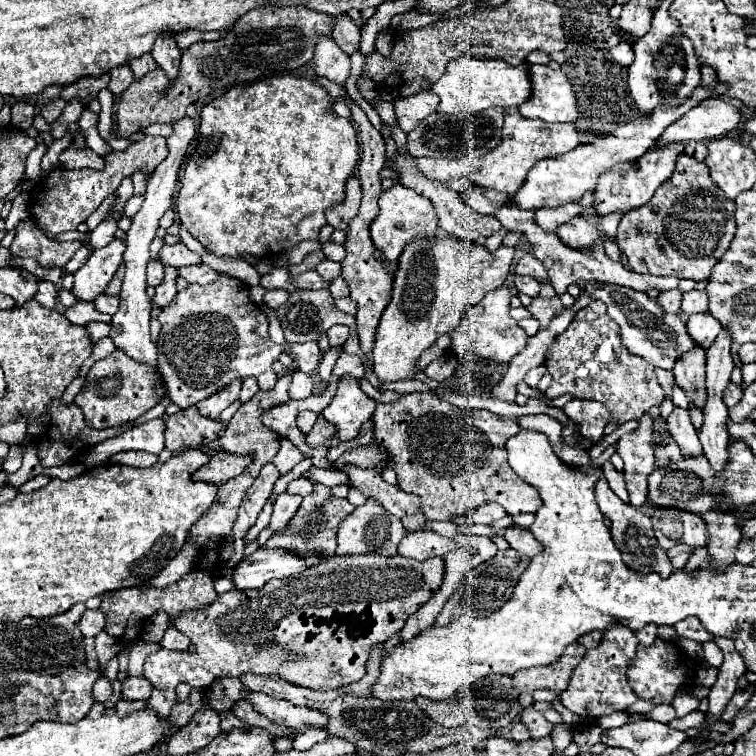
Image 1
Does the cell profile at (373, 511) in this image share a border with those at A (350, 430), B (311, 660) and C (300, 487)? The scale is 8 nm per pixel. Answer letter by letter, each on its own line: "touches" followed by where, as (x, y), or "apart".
A: apart
B: touches (366, 553)
C: apart

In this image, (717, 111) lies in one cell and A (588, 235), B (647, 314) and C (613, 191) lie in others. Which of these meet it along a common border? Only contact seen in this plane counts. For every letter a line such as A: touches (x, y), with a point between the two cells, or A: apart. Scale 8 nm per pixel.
A: apart
B: apart
C: touches (670, 143)

